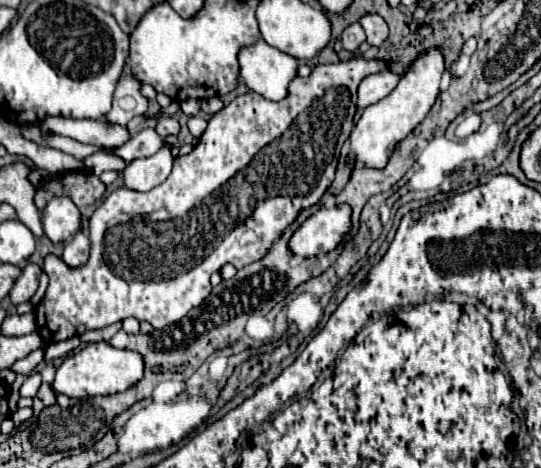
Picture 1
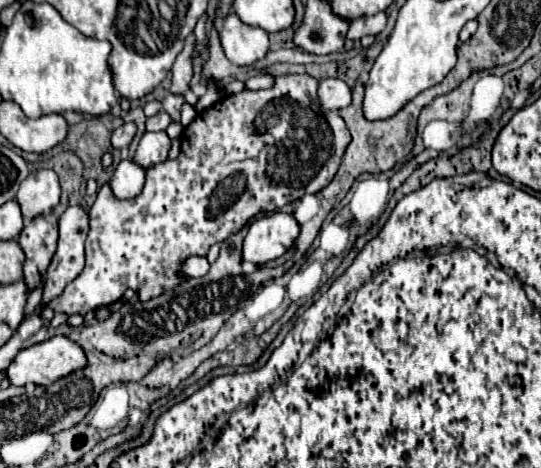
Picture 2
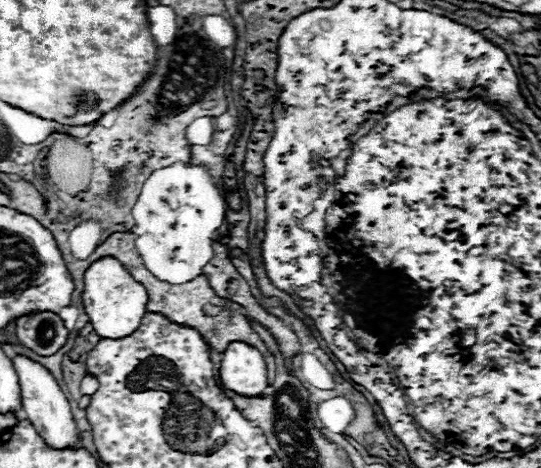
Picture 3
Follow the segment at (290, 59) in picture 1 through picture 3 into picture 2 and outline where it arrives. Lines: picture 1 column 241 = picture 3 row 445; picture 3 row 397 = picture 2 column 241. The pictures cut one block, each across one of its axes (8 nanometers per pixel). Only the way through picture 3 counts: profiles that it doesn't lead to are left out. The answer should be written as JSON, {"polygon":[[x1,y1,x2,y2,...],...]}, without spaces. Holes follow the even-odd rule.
{"polygon":[[226,14,220,22,220,44,226,58,238,66,248,66,268,52,268,34,262,28,244,24,236,14]]}

